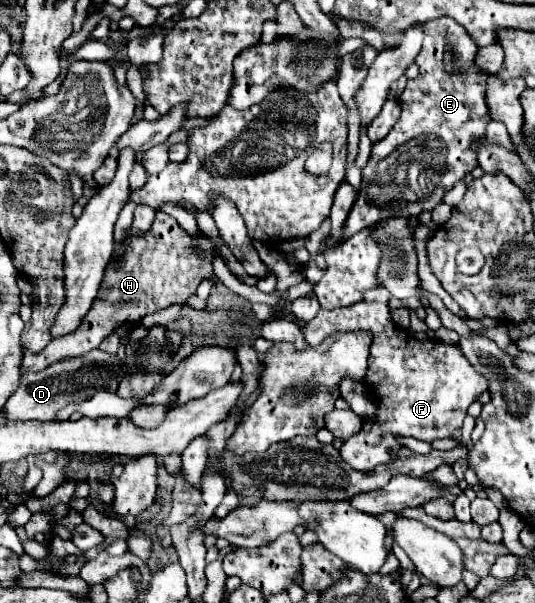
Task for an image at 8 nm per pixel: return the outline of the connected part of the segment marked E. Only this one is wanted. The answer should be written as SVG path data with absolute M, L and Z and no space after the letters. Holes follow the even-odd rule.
M451 17L431 19L419 25L425 31L423 47L415 57L419 75L407 81L399 99L403 109L399 121L385 139L371 147L371 159L363 169L361 191L347 219L347 227L343 227L345 239L387 216L410 217L418 216L423 210L432 211L445 191L477 167L477 155L471 151L471 145L475 137L485 135L489 123L485 103L489 73L475 65L477 45ZM445 39L449 39L453 51L453 69L457 75L451 75L443 65L443 53L447 51Z

